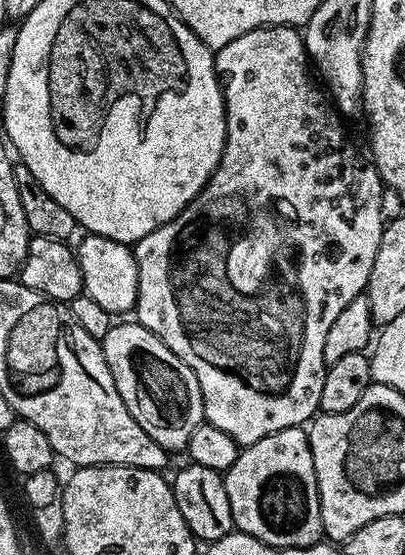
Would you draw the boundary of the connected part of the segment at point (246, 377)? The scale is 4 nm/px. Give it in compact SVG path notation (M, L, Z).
M261 26L252 32L244 32L244 36L236 36L232 44L224 44L224 48L215 53L214 70L222 84L222 99L226 101L224 152L218 167L210 171L206 187L175 218L163 226L154 227L148 236L133 243L138 269L138 302L133 313L140 325L168 344L168 348L172 348L172 352L176 352L176 356L192 368L200 384L205 421L220 428L220 432L228 432L228 436L243 447L256 444L256 440L264 440L264 436L272 436L272 432L309 423L319 413L320 392L324 389L328 365L324 360L324 339L328 337L328 328L332 328L336 316L340 316L352 300L360 297L370 279L372 260L376 260L376 248L380 248L384 225L380 212L384 183L373 161L365 157L362 159L357 148L346 139L346 130L341 122L343 119L320 89L308 61L303 35L295 27Z

